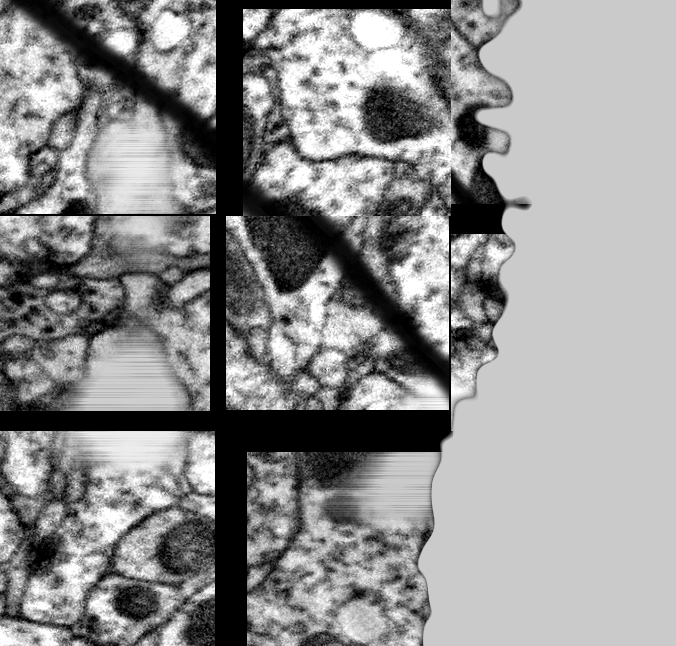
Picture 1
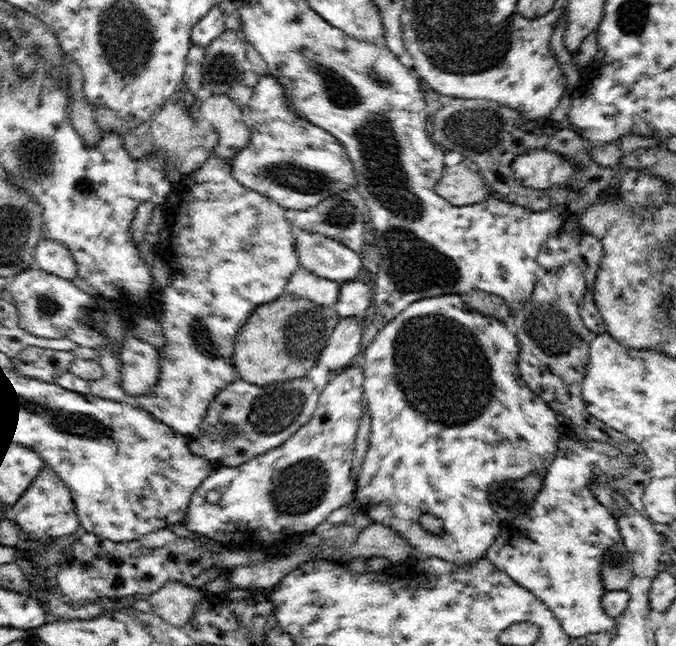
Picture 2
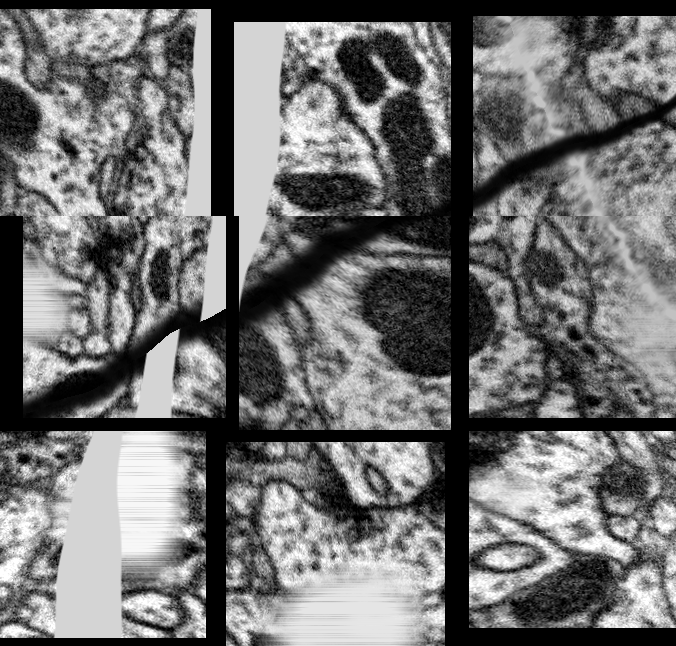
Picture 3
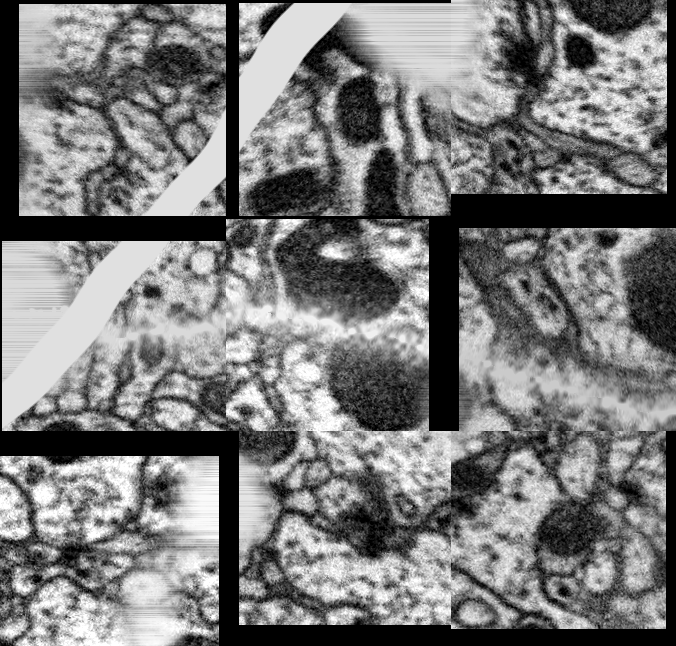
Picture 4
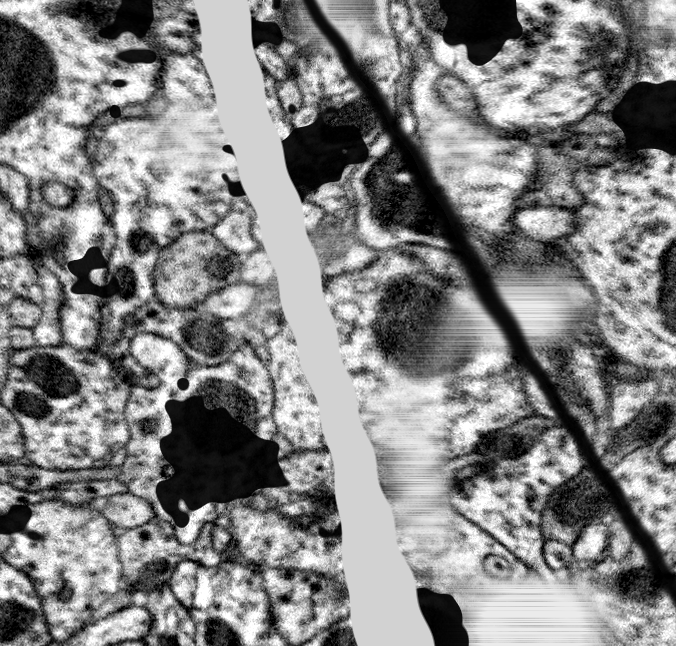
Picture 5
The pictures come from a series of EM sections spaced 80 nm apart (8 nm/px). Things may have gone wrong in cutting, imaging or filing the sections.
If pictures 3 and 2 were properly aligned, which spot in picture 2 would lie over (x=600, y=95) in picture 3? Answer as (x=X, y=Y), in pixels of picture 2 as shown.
(x=595, y=127)

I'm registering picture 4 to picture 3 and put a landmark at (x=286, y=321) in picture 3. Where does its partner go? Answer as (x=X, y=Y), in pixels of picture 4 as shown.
(x=274, y=417)

